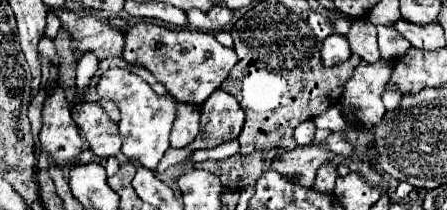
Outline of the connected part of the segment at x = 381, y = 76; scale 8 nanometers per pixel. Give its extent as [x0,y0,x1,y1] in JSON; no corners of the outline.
[339,59,391,125]

